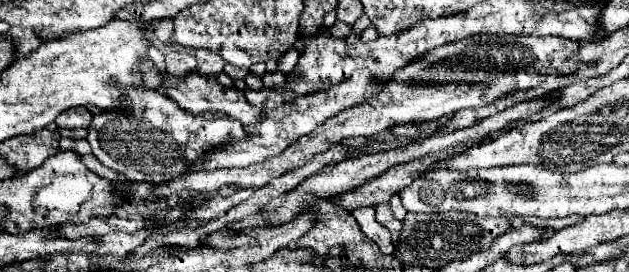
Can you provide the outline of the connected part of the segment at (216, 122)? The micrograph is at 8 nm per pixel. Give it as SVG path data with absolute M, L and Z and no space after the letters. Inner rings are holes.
M127 87L123 97L125 99L119 105L93 117L85 139L91 145L91 153L105 167L123 173L131 181L169 183L183 175L183 171L189 169L189 165L193 165L201 153L245 137L239 121L219 112L193 115L175 105L169 97L151 93L147 87ZM125 113L127 121L113 121Z

